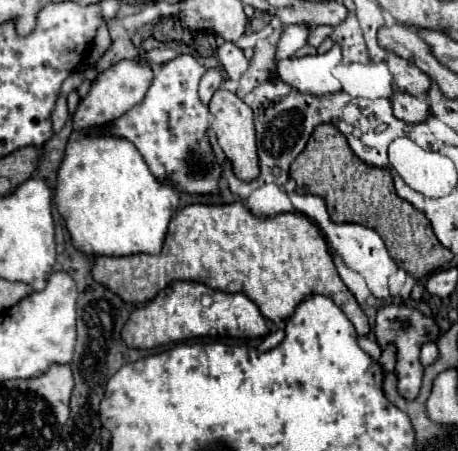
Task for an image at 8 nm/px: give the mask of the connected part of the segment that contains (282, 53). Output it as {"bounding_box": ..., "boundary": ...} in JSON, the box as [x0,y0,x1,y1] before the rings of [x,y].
{"bounding_box":[276,25,310,59],"boundary":[[[288,25],[280,43],[278,43],[278,51],[276,51],[276,59],[284,59],[284,57],[292,57],[300,47],[306,45],[306,37],[308,37],[310,29],[302,27],[302,25]]]}

